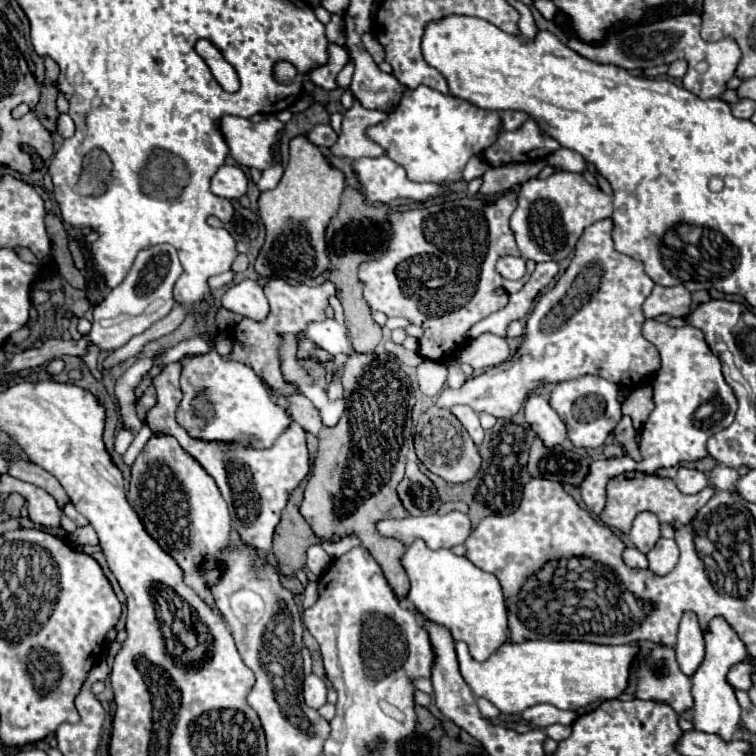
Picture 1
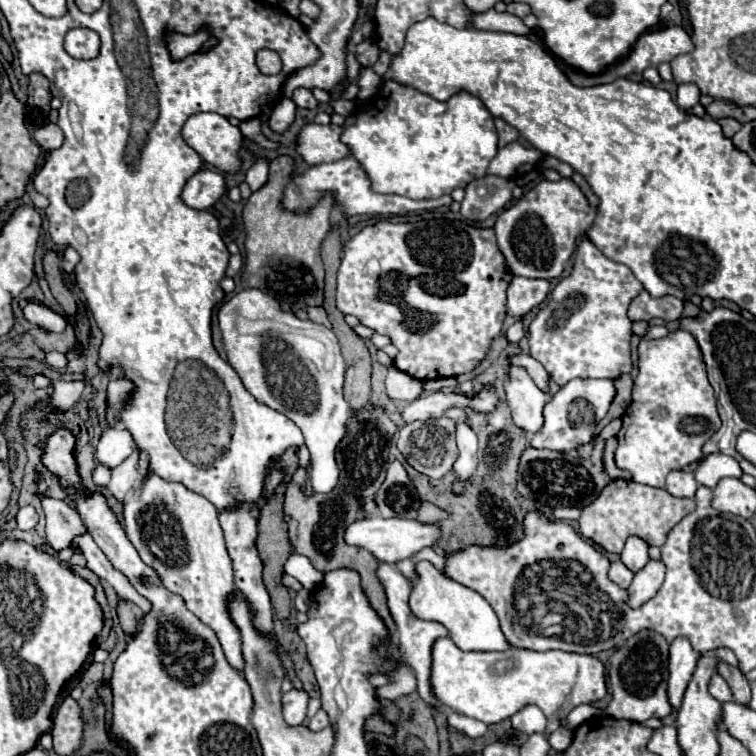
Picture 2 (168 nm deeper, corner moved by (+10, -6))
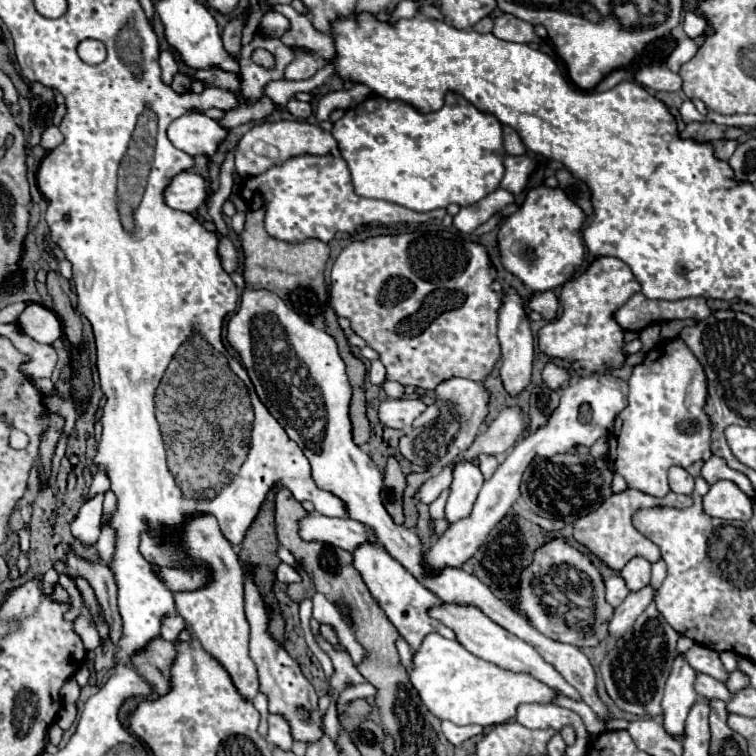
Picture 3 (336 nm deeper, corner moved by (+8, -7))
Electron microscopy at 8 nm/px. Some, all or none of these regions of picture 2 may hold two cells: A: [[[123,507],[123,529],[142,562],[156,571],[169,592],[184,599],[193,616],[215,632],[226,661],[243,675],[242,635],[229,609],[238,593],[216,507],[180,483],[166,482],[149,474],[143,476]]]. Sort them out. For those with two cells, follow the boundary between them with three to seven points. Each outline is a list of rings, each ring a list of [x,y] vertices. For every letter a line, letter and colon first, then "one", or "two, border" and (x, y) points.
A: one

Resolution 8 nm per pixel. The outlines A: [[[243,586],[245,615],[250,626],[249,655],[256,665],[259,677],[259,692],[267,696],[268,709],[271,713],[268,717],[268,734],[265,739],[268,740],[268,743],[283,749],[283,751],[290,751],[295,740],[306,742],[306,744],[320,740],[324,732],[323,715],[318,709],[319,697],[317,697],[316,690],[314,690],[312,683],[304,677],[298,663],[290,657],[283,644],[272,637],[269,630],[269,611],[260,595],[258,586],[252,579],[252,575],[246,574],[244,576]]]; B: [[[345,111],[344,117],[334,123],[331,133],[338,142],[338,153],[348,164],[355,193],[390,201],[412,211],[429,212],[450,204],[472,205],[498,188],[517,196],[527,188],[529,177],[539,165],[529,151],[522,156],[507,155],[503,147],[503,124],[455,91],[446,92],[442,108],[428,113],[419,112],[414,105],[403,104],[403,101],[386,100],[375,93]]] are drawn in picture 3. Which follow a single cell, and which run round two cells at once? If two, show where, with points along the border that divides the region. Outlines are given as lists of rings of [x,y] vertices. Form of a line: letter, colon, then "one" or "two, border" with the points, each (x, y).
A: two, border (271, 713), (277, 712), (286, 720), (290, 727), (290, 735), (294, 740)
B: two, border (506, 153), (502, 162), (504, 170), (499, 180), (499, 187)

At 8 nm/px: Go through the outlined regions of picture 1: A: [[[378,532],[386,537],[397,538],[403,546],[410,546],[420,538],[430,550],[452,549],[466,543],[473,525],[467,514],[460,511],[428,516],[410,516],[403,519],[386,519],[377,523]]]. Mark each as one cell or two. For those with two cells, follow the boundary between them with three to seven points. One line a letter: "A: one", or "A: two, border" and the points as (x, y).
A: one

